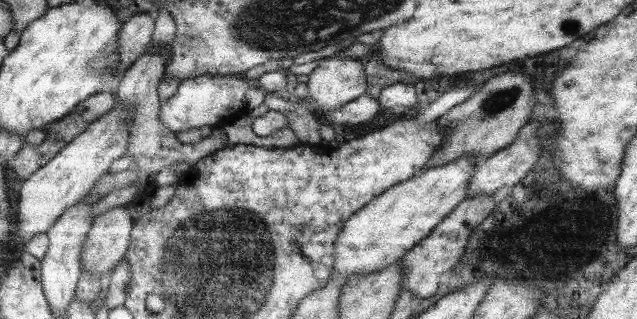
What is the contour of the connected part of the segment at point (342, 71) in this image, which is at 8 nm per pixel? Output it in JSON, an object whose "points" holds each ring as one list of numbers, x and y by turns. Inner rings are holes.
{"points":[[331,56,321,60,307,84,320,110,338,110,366,94,367,78,357,58]]}

